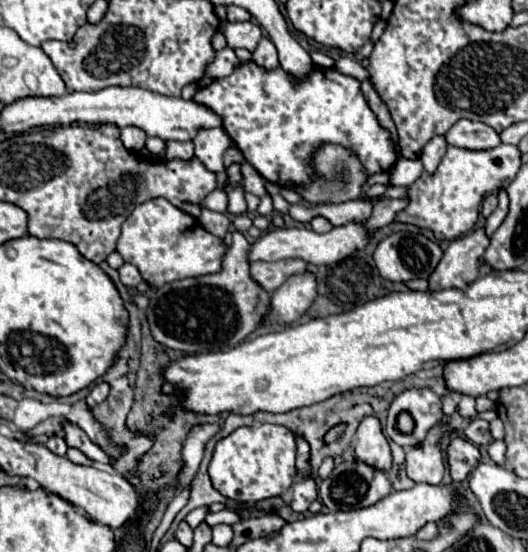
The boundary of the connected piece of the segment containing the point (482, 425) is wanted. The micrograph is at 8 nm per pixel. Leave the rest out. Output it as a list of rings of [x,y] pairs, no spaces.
[[[473,418],[471,424],[465,428],[465,438],[475,442],[477,446],[485,446],[491,442],[491,432],[489,432],[489,422],[483,418]]]

